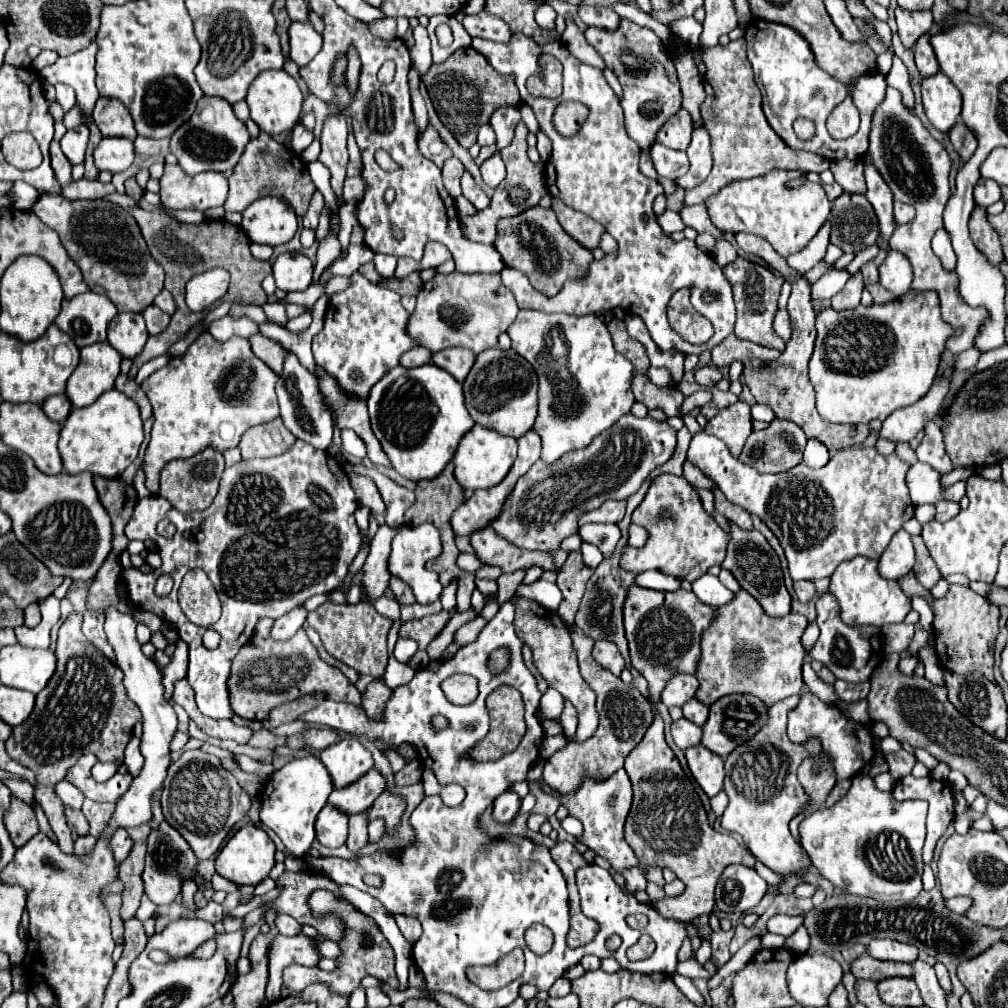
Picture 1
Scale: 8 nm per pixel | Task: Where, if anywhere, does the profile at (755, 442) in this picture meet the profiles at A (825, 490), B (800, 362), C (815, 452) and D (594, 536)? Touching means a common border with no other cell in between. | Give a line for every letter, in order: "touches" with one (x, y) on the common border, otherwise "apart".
A: touches (766, 473)
B: touches (795, 423)
C: touches (803, 449)
D: apart

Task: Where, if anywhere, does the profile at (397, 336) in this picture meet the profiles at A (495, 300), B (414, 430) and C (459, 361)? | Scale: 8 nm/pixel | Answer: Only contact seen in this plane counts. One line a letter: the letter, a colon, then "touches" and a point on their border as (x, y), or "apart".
A: touches (406, 331)
B: touches (379, 380)
C: apart

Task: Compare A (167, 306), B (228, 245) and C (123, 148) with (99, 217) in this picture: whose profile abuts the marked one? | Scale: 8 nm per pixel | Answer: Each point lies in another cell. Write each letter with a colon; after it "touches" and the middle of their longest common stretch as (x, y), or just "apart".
A: touches (156, 295)
B: touches (148, 247)
C: apart

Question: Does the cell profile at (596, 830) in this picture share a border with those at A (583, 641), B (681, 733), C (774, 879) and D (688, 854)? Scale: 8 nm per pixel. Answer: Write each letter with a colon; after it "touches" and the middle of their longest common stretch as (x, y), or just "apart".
A: touches (593, 776)
B: apart
C: apart
D: touches (627, 816)

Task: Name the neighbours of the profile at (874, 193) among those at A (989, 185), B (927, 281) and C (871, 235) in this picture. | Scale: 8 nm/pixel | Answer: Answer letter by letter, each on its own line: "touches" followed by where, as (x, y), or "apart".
A: apart
B: touches (882, 178)
C: touches (874, 212)

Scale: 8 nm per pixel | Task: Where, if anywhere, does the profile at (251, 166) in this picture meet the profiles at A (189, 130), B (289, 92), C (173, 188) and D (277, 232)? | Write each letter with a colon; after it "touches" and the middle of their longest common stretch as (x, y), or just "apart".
A: touches (242, 153)
B: touches (268, 133)
C: touches (227, 192)
D: touches (278, 198)

